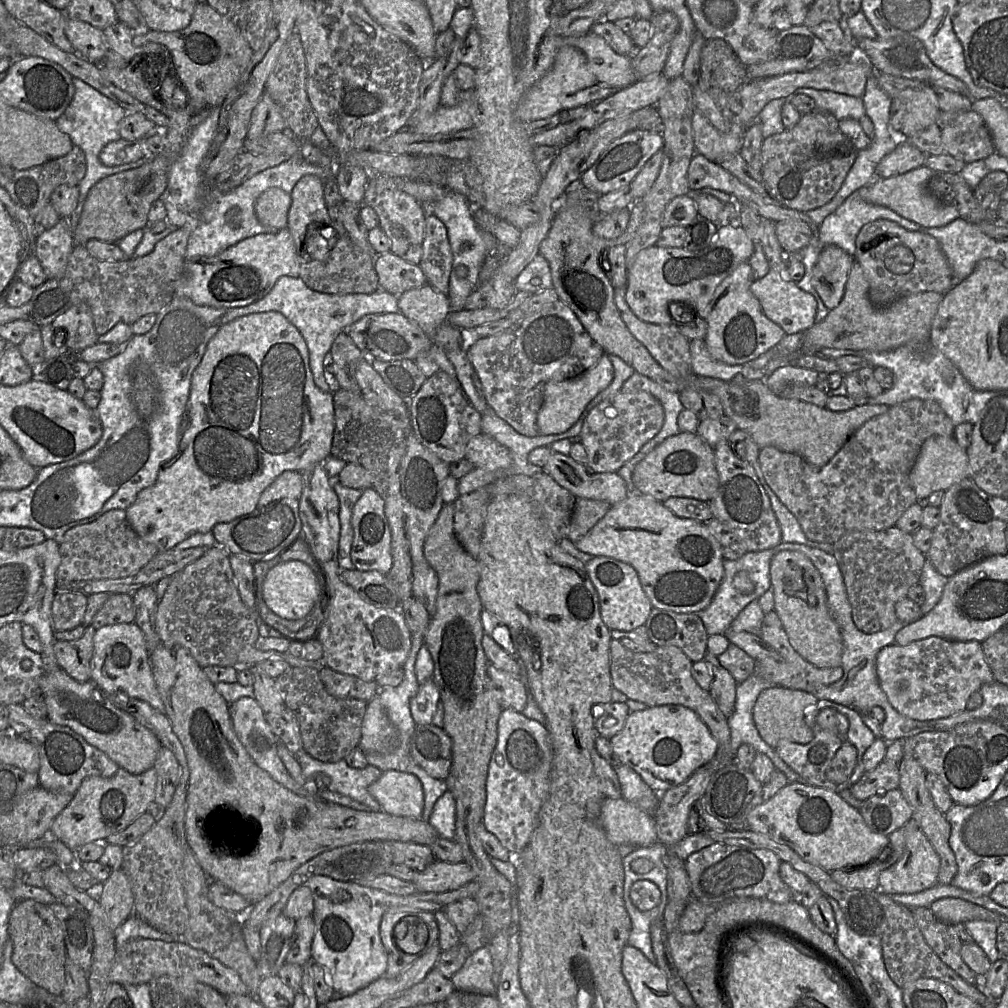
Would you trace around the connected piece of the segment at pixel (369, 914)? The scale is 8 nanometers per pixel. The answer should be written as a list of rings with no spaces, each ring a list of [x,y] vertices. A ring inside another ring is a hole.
[[[316,875],[306,885],[314,899],[313,920],[315,933],[311,946],[311,959],[327,972],[335,991],[348,996],[368,986],[385,975],[387,955],[380,937],[380,923],[383,914],[394,906],[408,906],[422,911],[435,912],[464,898],[475,899],[479,884],[475,880],[457,890],[435,893],[417,892],[407,896],[389,894],[384,891],[356,884],[342,882],[328,876]]]

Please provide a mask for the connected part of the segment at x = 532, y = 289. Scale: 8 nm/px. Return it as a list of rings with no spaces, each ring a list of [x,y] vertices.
[[[539,253],[521,271],[514,282],[516,291],[536,294],[552,288],[551,271],[548,261]]]

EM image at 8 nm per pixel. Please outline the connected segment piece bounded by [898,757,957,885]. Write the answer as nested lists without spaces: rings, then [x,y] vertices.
[[[903,757],[898,763],[898,768],[899,788],[912,808],[912,819],[917,821],[918,827],[923,831],[939,856],[940,867],[937,883],[949,885],[957,873],[955,855],[949,846],[951,826],[945,815],[936,808],[926,786],[926,772],[920,764],[912,757]]]

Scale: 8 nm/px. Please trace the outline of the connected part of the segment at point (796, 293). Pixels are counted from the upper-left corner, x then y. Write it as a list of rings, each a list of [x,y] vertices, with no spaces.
[[[762,219],[762,236],[759,244],[768,261],[769,270],[765,276],[752,282],[750,290],[759,301],[766,317],[780,326],[786,335],[803,333],[815,323],[817,303],[811,294],[800,289],[784,275],[785,254],[776,235],[776,223]]]

